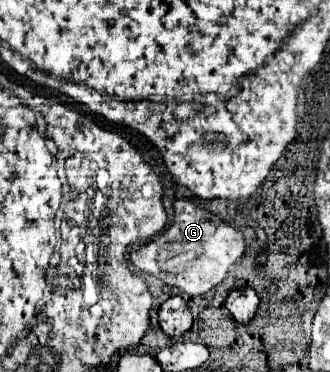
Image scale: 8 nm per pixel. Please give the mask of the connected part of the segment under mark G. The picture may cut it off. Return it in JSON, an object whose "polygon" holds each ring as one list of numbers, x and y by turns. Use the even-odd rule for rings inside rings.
{"polygon":[[181,199,173,205,173,209,173,223,157,239,143,245,139,251,133,251,131,261,137,269,147,271,163,279,167,285,179,287,181,291,197,297,211,291,225,279,229,267,243,257,247,241,241,231,235,231,233,223,223,221,221,217,193,205,191,201]]}

